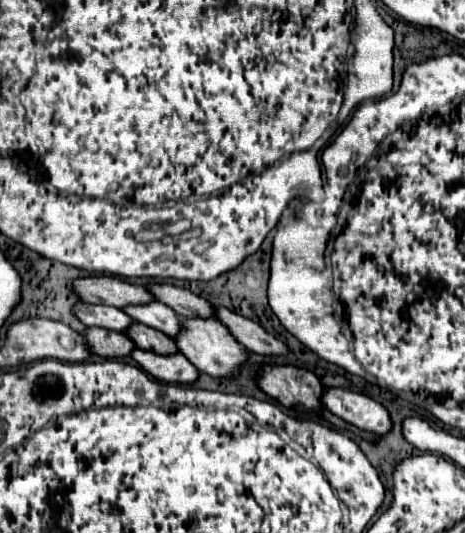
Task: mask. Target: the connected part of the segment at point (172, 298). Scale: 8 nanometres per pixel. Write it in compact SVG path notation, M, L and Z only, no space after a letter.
M169 284L149 286L149 290L159 302L171 306L183 318L217 318L217 310L205 298L195 296L191 290Z

